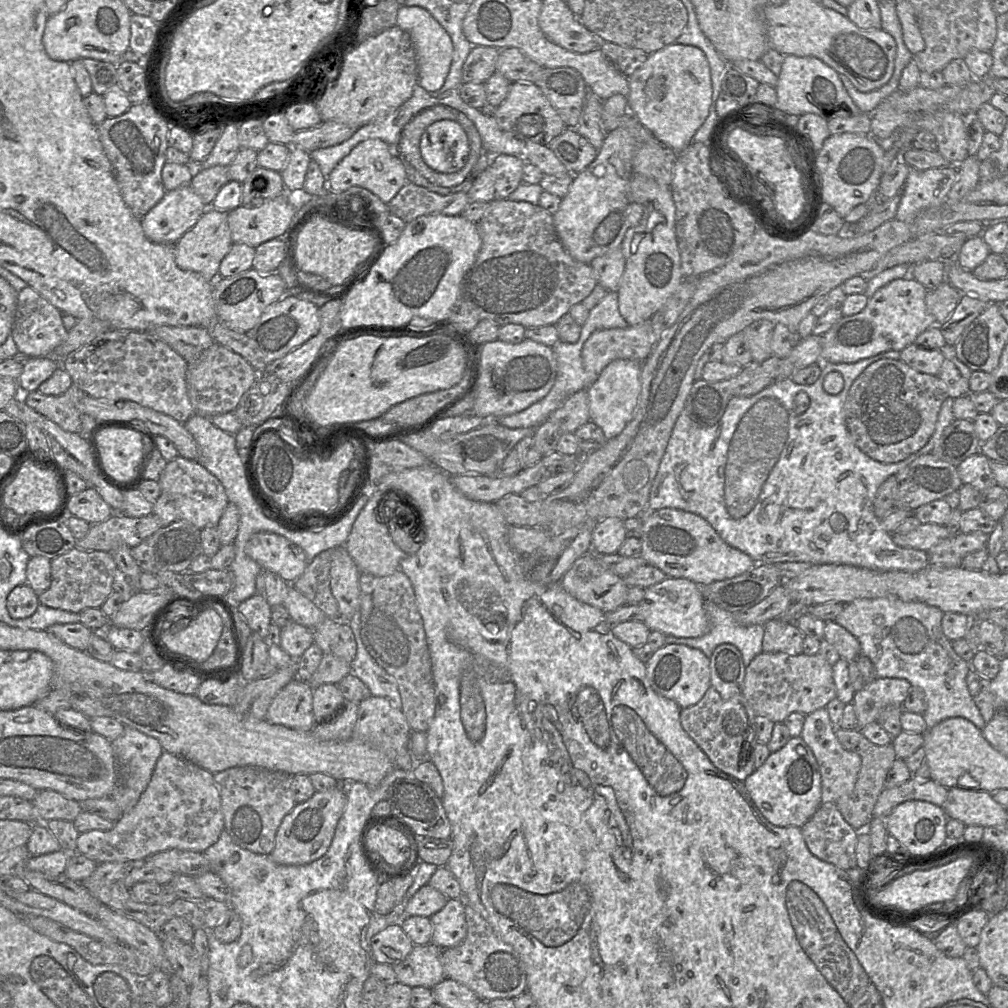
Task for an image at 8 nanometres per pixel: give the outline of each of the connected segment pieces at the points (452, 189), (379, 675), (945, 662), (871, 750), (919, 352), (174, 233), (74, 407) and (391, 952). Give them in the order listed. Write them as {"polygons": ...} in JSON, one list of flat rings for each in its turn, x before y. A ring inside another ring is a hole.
{"polygons":[[[436,105,424,109,412,117,412,119,402,129,399,142,394,148,395,153,401,159,405,167,408,182,424,187,429,191,441,195,468,191,468,189,464,189,464,184,462,182,471,177,471,171,474,165,477,163,482,150,483,146,481,137,475,124,461,111,446,105],[443,119,448,119,459,123,464,129,469,142,470,151,467,162,462,169,454,173,441,173,433,170,425,163,420,152,420,138,426,127]],[[358,610,348,624,355,636,357,652,351,663,351,673,358,677,373,696,384,697,390,704,402,710,402,700,394,677,389,675,367,652,360,636,360,614]],[[896,597,861,598,845,604,843,611,834,621,858,639,861,655,871,660,877,678,905,679,910,682,912,688,920,688,925,693,927,708,922,716,927,729,944,719,963,717,982,730,986,723,970,695,966,683,966,677,972,669,971,665,954,651,952,641,944,635,942,630,943,615,944,612,938,607,920,601,906,602]],[[838,728,835,730,835,735,844,749,858,754,861,758,861,766,853,790,842,795,835,802,844,820,859,832,864,830,872,819,872,810,884,789,886,775,896,755,892,743,876,745,870,742,859,729]],[[913,343,905,347,903,350,901,350,900,360,902,360,908,366,919,372,927,373,930,375,939,375,942,364,946,358,946,353,948,353,948,347,953,346,946,345,945,349,932,349,932,348,920,347]],[[186,184,165,192,162,199,141,218,142,229,152,242,174,245,186,231,195,225,208,207,210,206,204,204,190,185]],[[72,384,61,395,45,395,39,391,23,393,24,402,36,412,71,433,80,433,82,428,78,402,87,394]],[[400,923,389,925,371,939,373,958,376,963,395,965,412,951,414,943,403,931]]]}

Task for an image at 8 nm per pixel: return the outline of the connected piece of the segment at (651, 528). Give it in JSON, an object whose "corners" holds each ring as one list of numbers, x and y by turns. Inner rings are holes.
{"corners":[[662,508,644,513,641,540,641,556,647,564,659,568,667,577,687,578,699,585,738,576,756,565,748,554,726,543,704,518,681,509]]}

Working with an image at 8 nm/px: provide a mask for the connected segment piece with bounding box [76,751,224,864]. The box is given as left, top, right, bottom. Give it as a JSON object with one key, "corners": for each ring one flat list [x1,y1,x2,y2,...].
{"corners":[[163,751,137,804,123,813,111,830,80,833,76,851,97,864,132,863,166,850,203,852,217,842,223,830,221,797,213,774,182,757]]}

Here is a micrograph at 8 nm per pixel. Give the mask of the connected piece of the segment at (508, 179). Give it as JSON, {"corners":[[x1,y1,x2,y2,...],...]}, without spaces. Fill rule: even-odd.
{"corners":[[507,154,494,155,490,167,494,176,496,198,506,199,522,182,525,159]]}

